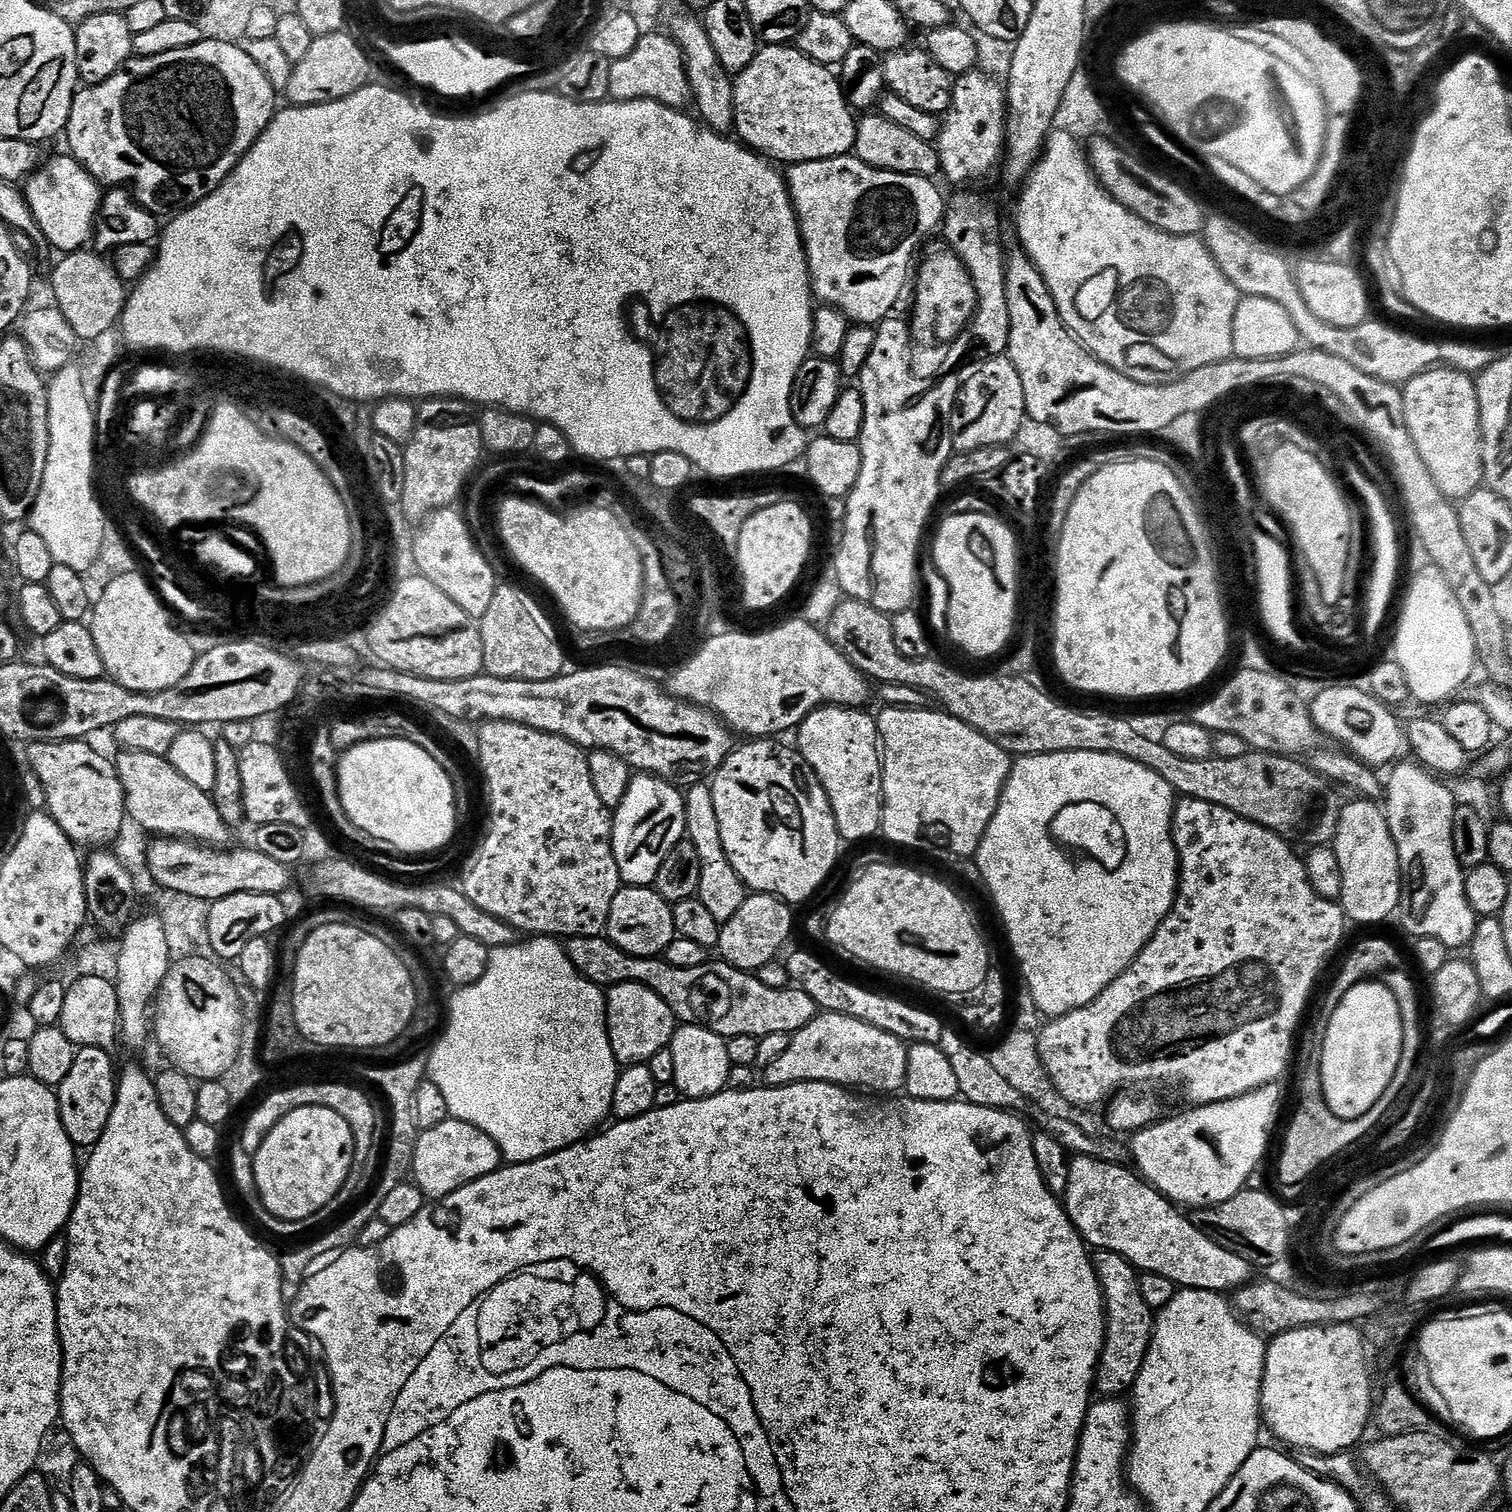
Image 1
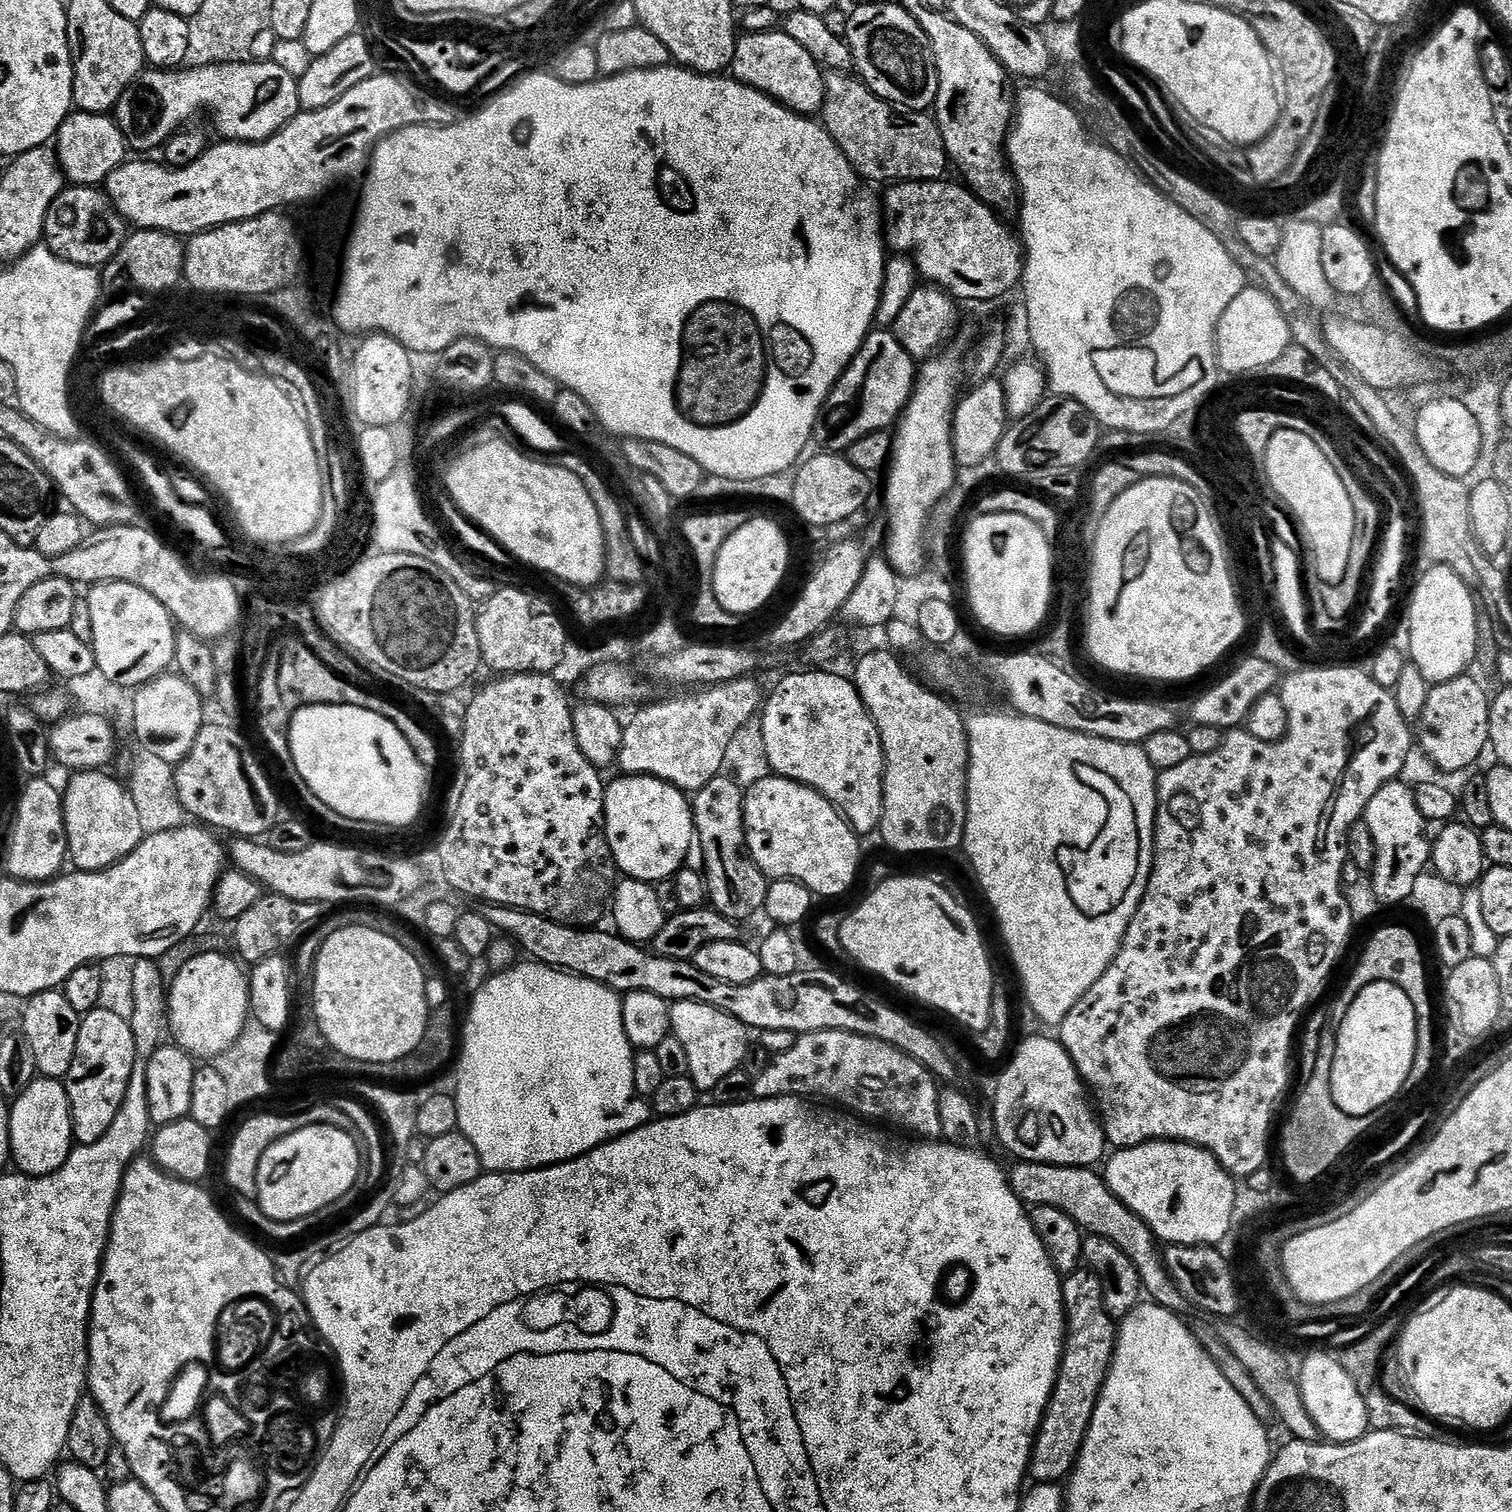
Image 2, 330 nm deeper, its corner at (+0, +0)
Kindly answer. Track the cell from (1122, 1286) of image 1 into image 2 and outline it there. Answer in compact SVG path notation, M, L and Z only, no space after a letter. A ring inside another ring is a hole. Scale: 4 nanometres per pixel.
M1077 1270L1067 1273L1062 1283L1066 1321L1064 1353L1048 1409L1040 1423L1040 1432L1032 1442L1028 1476L1034 1478L1036 1484L1060 1484L1071 1476L1080 1456L1080 1443L1088 1433L1094 1406L1108 1377L1116 1349L1118 1328L1104 1308L1098 1278L1093 1272Z

